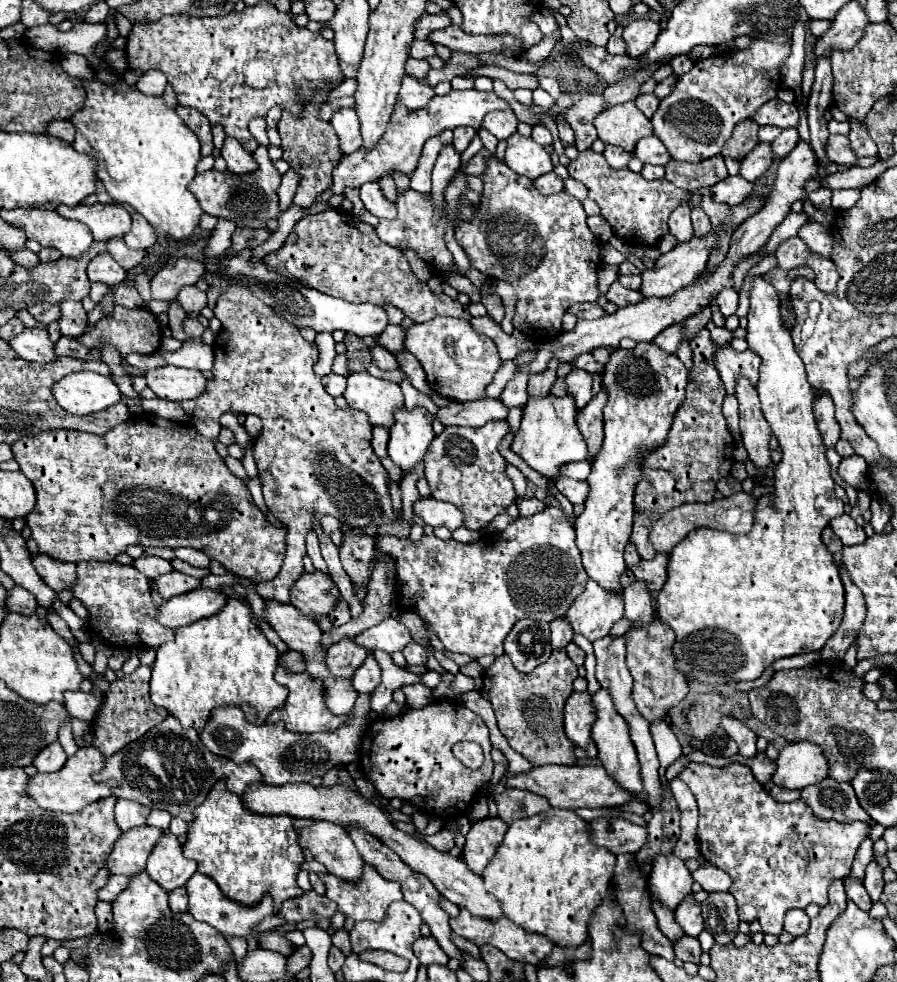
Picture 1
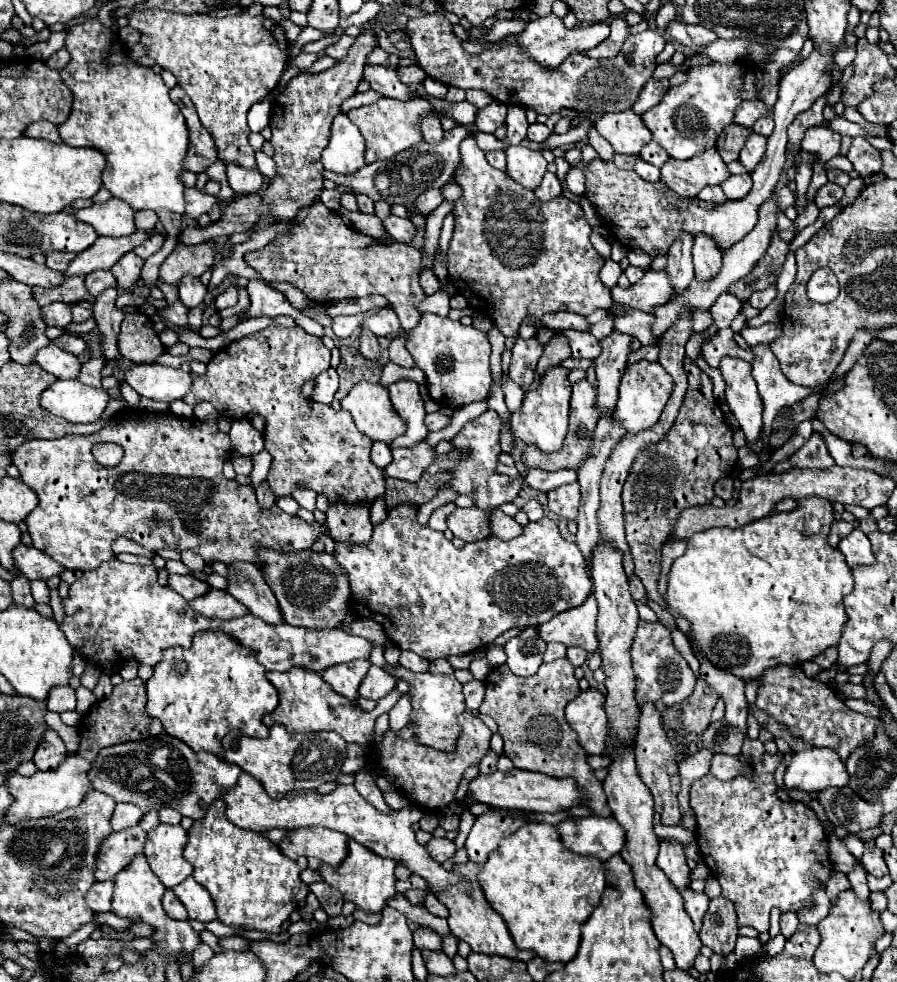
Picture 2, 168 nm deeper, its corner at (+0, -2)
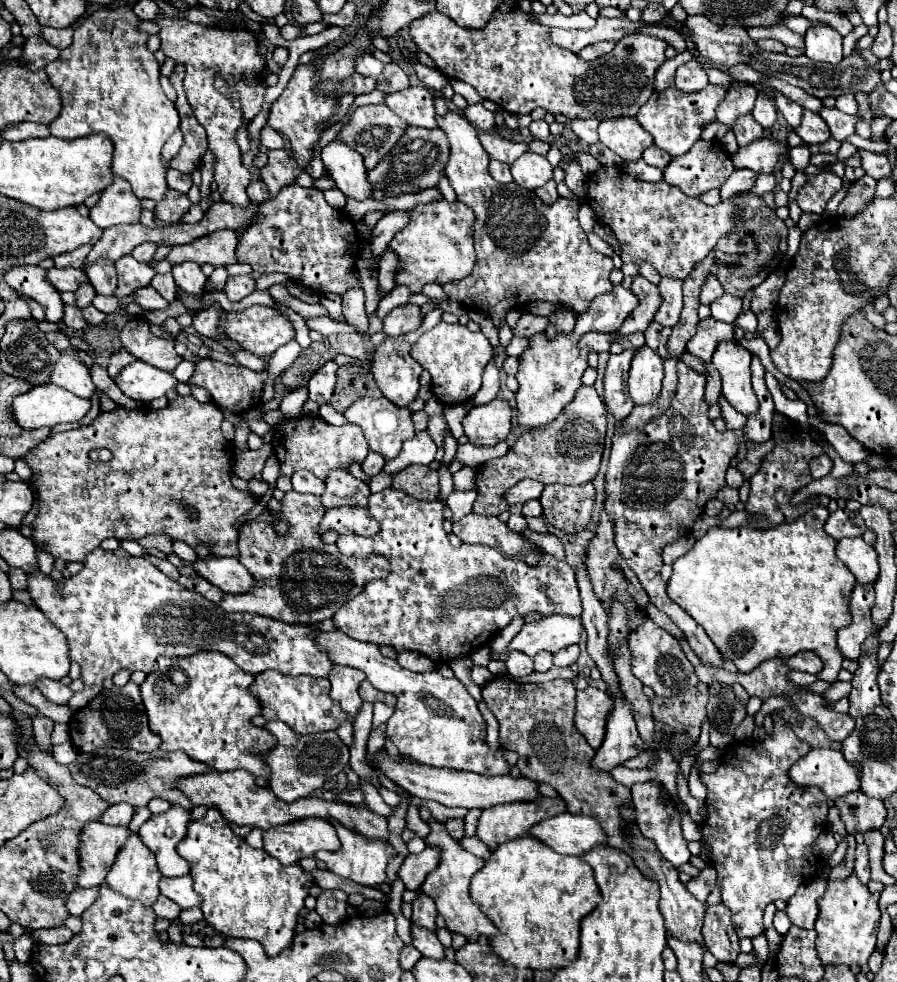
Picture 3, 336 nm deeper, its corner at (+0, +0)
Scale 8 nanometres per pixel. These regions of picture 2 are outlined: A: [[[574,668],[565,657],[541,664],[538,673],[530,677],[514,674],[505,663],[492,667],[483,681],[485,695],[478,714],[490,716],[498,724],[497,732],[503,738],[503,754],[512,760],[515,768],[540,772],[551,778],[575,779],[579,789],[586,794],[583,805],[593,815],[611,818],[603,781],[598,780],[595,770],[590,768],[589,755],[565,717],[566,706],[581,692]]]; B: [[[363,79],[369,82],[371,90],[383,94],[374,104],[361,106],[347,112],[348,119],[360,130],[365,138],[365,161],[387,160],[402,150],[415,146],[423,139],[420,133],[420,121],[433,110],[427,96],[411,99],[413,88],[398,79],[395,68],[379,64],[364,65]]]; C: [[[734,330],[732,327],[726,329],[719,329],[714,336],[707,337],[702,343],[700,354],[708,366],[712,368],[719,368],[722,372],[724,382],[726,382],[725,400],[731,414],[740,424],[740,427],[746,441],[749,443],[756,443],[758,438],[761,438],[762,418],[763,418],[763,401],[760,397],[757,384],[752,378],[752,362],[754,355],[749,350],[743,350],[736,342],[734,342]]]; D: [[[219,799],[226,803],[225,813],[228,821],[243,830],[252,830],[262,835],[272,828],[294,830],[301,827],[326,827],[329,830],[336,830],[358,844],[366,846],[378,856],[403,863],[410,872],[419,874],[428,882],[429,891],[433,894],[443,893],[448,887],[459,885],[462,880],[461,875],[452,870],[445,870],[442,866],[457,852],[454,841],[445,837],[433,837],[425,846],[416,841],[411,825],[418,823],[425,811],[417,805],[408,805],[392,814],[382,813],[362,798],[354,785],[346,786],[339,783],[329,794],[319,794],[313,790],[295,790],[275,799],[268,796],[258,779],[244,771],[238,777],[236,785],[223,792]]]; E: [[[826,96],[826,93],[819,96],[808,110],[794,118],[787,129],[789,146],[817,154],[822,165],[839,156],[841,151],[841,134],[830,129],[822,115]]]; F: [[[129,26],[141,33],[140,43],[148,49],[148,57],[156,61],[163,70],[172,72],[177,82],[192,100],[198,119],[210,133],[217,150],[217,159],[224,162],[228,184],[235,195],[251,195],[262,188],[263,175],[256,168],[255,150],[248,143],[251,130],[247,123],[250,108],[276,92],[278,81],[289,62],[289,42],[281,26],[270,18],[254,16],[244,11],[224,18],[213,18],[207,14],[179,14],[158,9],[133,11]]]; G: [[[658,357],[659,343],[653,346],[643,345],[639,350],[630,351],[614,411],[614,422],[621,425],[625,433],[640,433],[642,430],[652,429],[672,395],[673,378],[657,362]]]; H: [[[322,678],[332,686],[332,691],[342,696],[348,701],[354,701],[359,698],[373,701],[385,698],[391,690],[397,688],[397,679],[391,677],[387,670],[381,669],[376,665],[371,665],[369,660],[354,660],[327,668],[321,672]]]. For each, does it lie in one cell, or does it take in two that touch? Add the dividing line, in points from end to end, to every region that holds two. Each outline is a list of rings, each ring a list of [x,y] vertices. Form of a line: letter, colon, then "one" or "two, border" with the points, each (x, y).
A: one
B: two, border (383, 97), (391, 97), (401, 101), (410, 99)
C: two, border (750, 363), (742, 357), (725, 356), (719, 362), (719, 367)
D: two, border (425, 846), (427, 853), (441, 865)
E: two, border (825, 122), (813, 125), (801, 138), (798, 148)
F: two, border (227, 165), (235, 163), (248, 169), (255, 169)
G: two, border (656, 361), (640, 359), (627, 365)
H: two, border (370, 664), (357, 689), (360, 697)

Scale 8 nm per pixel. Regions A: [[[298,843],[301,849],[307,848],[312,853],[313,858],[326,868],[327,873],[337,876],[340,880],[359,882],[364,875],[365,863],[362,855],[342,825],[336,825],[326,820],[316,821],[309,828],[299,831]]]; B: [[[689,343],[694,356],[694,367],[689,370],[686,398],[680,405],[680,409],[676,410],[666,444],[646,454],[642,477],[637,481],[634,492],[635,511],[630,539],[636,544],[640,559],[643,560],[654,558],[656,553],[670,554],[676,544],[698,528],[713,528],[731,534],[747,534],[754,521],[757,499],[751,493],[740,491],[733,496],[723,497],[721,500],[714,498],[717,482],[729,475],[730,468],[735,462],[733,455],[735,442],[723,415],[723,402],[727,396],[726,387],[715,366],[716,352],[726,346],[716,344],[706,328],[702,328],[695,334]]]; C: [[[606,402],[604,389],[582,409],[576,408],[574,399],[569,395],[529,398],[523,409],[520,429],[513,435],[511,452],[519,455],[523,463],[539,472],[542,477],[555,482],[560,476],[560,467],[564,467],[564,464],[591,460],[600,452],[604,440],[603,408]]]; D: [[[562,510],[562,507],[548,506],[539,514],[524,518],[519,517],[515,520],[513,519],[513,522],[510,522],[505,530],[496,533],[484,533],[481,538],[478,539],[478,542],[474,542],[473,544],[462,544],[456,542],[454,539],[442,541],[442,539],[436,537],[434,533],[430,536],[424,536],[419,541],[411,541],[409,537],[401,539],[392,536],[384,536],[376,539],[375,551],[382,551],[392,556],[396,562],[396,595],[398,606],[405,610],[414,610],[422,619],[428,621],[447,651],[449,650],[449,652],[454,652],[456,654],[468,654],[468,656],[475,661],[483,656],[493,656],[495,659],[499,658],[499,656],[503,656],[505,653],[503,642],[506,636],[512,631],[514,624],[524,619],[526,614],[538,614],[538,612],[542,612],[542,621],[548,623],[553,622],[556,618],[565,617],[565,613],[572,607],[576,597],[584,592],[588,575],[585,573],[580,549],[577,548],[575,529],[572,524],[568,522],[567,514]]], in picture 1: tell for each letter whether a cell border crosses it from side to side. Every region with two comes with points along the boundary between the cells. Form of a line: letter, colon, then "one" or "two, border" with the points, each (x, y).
A: one
B: two, border (714, 500), (681, 503), (668, 509), (651, 526), (647, 535), (649, 544), (656, 552)
C: two, border (579, 409), (576, 413), (575, 422), (586, 442), (586, 451), (589, 458)
D: one

